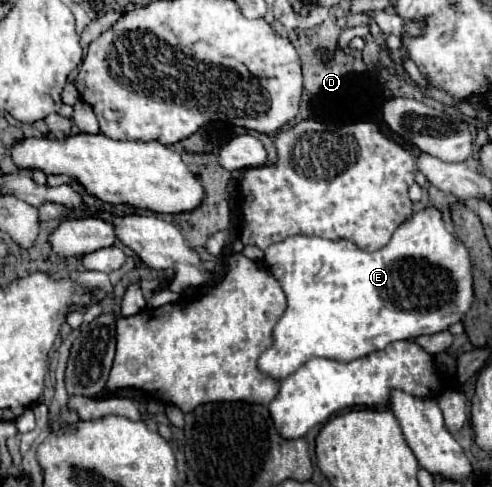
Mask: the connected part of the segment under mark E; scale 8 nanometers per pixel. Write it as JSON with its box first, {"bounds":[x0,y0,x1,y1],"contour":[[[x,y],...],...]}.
{"bounds":[258,208,474,382],"contour":[[[426,208],[410,216],[398,226],[392,240],[376,252],[364,252],[350,240],[334,242],[318,236],[290,236],[266,248],[264,266],[280,282],[288,298],[288,308],[274,330],[274,342],[258,358],[258,370],[276,382],[288,378],[310,358],[350,362],[384,350],[396,340],[448,330],[466,316],[474,300],[468,250],[444,228],[442,214],[436,208]]]}

